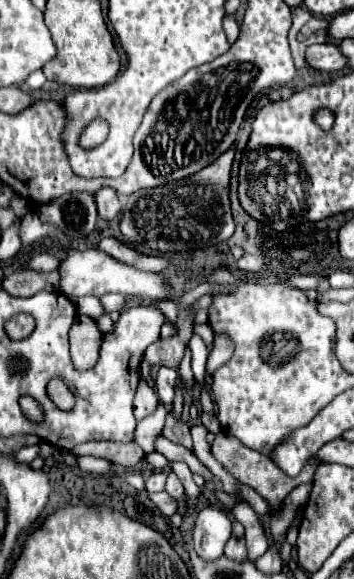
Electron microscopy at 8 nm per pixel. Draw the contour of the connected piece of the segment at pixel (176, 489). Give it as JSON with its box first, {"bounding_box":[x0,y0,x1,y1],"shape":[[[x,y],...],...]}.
{"bounding_box":[165,471,185,503],"shape":[[[173,471],[167,475],[167,485],[165,485],[165,491],[167,491],[171,497],[175,497],[175,501],[179,501],[179,503],[185,499],[183,485],[181,485],[179,477],[177,477]]]}

